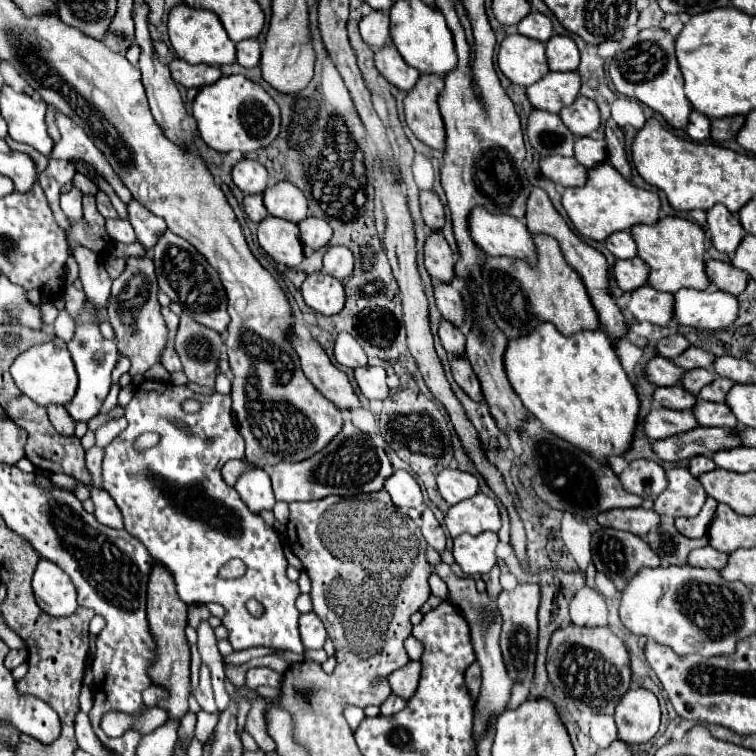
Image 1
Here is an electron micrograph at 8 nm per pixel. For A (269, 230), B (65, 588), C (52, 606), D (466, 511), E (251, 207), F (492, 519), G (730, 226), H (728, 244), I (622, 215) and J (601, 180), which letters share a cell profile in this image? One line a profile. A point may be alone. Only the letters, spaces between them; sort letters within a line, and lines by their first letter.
A
B C
D F
E
G H
I J

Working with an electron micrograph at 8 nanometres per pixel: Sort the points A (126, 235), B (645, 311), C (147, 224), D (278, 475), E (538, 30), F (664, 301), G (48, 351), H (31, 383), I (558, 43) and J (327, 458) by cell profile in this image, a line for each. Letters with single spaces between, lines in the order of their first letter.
A
B F
C
D J
E
G H
I

